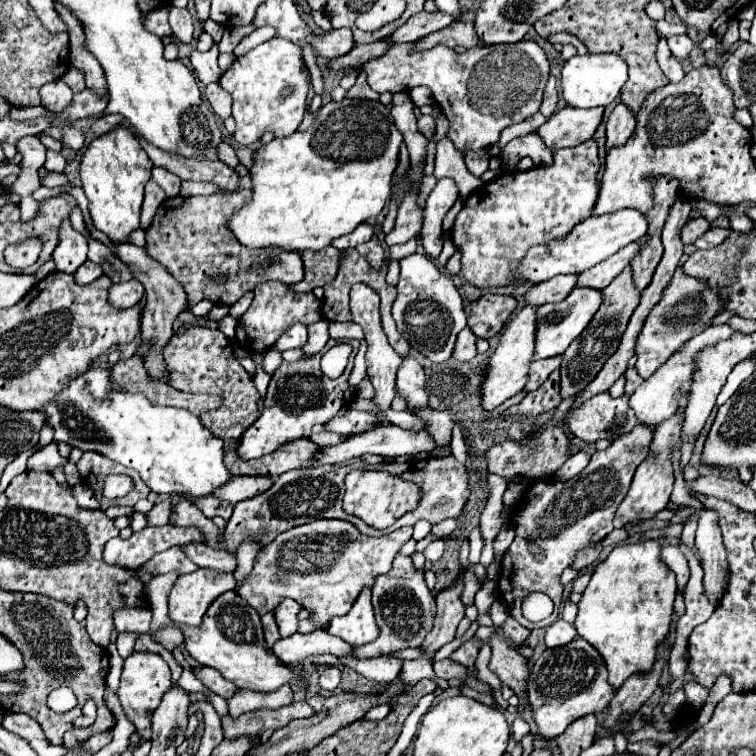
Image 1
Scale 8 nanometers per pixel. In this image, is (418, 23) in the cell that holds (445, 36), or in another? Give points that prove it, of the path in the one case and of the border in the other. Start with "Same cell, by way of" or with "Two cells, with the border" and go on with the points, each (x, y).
Two cells, with the border (416, 42), (433, 32), (442, 30), (445, 26), (449, 26), (454, 20)

